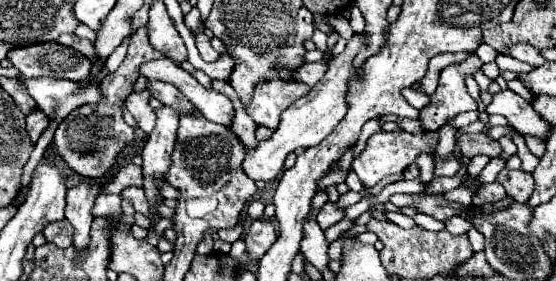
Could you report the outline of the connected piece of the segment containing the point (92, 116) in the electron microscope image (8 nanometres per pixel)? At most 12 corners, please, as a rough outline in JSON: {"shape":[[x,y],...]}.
{"shape":[[147,25],[129,53],[105,75],[103,101],[61,121],[55,147],[75,173],[103,177],[135,133],[123,119],[151,49]]}

